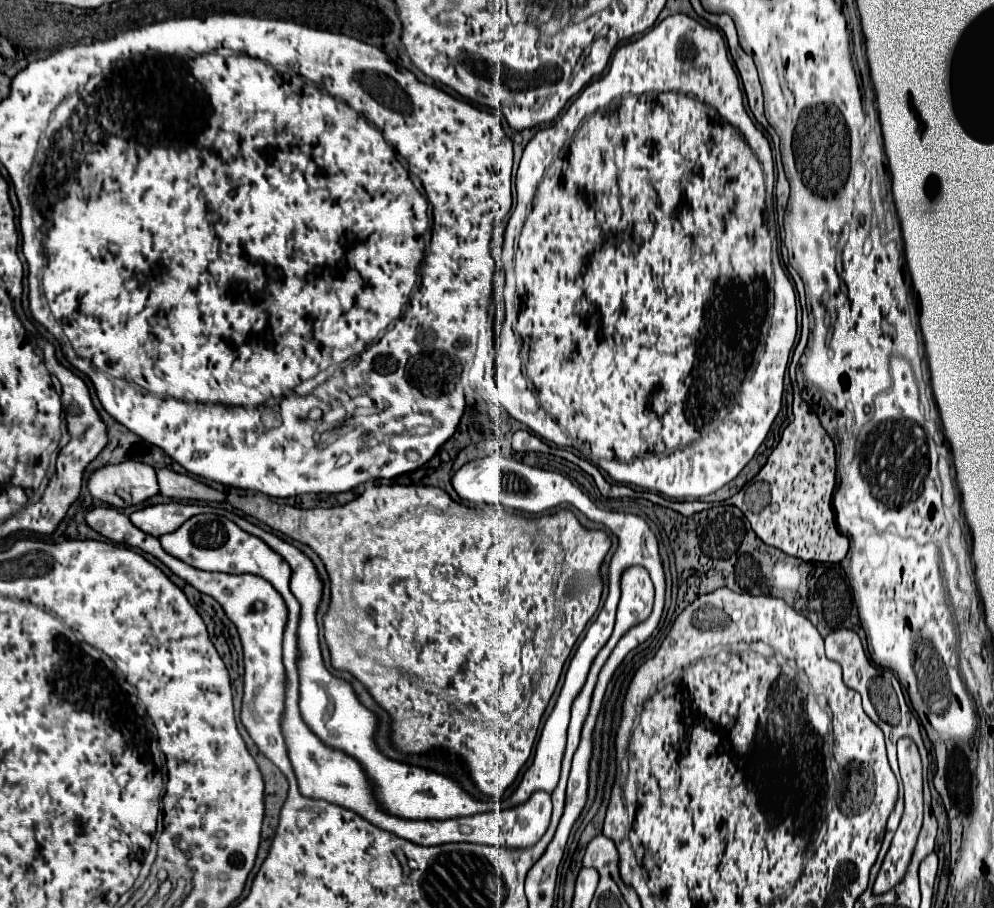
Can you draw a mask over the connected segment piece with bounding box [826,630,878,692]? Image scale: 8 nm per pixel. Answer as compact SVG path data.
M836 630L826 638L826 656L842 666L844 684L856 692L866 692L872 676L878 674L878 668L870 664L862 642L852 630Z

